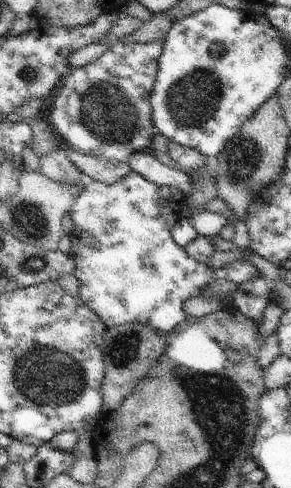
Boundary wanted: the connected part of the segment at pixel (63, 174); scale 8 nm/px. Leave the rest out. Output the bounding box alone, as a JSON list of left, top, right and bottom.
[39,146,87,187]

